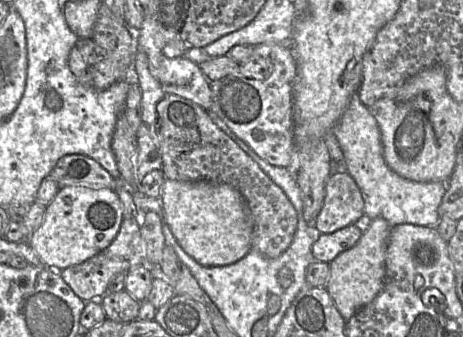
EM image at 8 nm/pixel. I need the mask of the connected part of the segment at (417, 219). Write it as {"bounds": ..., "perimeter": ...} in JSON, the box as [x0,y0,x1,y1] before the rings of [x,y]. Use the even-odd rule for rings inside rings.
{"bounds":[330,94,447,227],"perimeter":[[[353,94],[341,118],[330,131],[338,140],[344,154],[344,170],[354,179],[364,201],[367,221],[383,218],[392,227],[413,224],[436,227],[440,221],[439,207],[447,190],[446,182],[415,182],[395,173],[387,165],[381,132],[369,108]]]}

